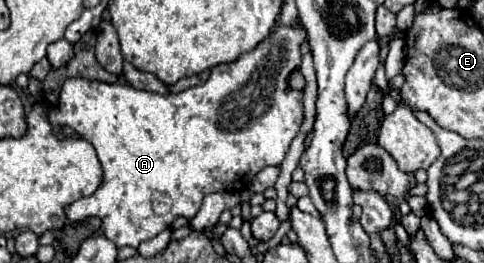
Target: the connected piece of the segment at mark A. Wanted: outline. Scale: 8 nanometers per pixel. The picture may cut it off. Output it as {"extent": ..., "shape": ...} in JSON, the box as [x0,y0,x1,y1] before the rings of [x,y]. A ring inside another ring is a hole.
{"extent":[46,25,306,247],"shape":[[[276,25],[274,31],[250,53],[244,53],[240,55],[236,61],[232,63],[222,63],[222,65],[216,65],[212,71],[210,71],[210,77],[204,85],[196,85],[196,87],[190,87],[182,93],[168,93],[168,95],[158,95],[158,93],[150,93],[150,91],[138,91],[134,89],[132,85],[118,85],[118,83],[100,83],[100,81],[90,81],[90,79],[82,79],[82,77],[76,77],[76,79],[66,79],[62,89],[60,89],[60,97],[58,97],[58,104],[53,106],[46,104],[48,109],[48,123],[52,125],[52,133],[56,137],[60,137],[60,131],[64,127],[70,127],[74,133],[78,133],[82,139],[90,141],[92,147],[96,149],[96,155],[102,163],[102,183],[100,187],[90,195],[90,197],[82,197],[70,205],[64,207],[64,215],[66,215],[66,221],[68,223],[76,223],[76,221],[82,221],[86,217],[100,217],[102,219],[102,231],[108,239],[112,239],[116,243],[116,247],[138,247],[142,241],[150,241],[152,237],[156,237],[162,229],[166,229],[176,217],[186,217],[186,219],[192,219],[200,205],[202,205],[202,199],[208,195],[208,193],[216,193],[216,191],[244,191],[250,187],[250,181],[254,179],[254,175],[258,171],[262,171],[264,167],[268,165],[280,165],[286,151],[290,149],[290,143],[292,139],[296,137],[300,125],[302,125],[302,93],[300,91],[286,91],[288,85],[286,85],[286,77],[296,69],[300,67],[300,43],[306,41],[306,31],[302,27],[286,27],[286,25]],[[154,191],[162,191],[166,193],[170,199],[172,199],[172,209],[166,213],[166,215],[156,215],[152,211],[152,193]]]}

